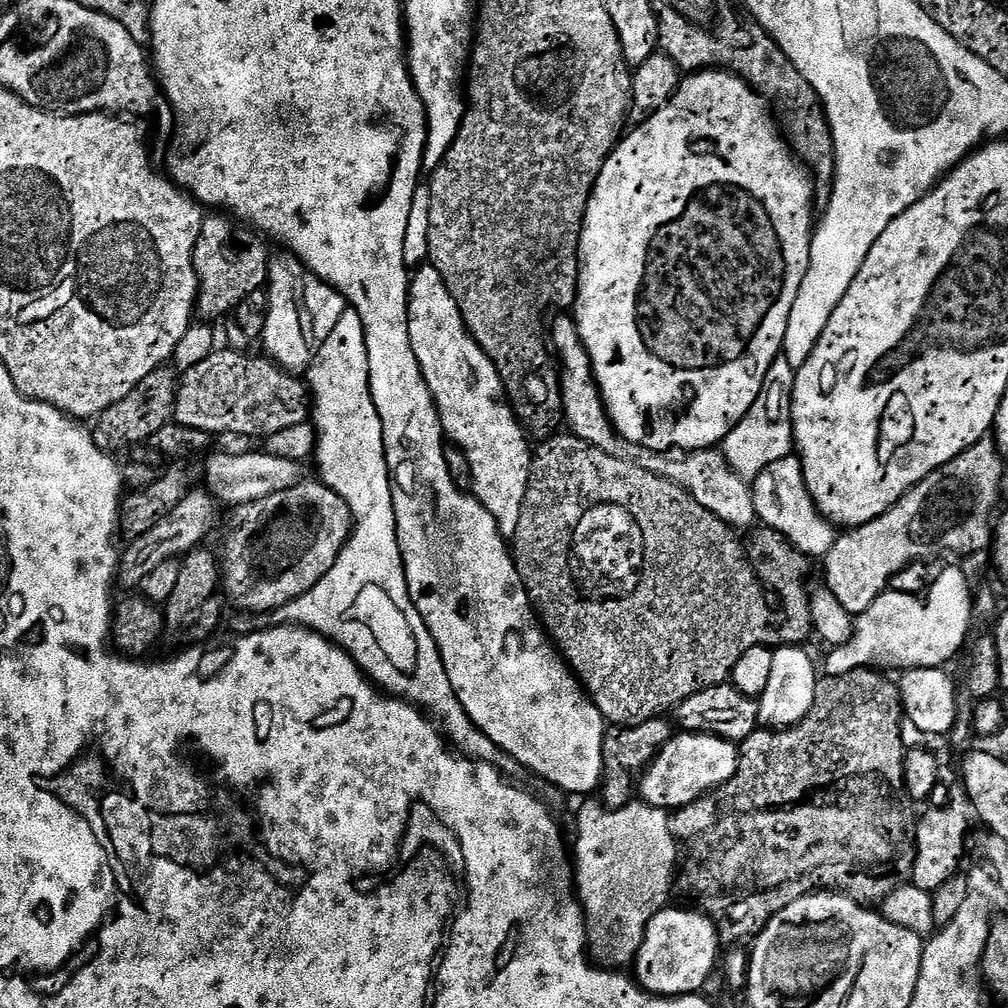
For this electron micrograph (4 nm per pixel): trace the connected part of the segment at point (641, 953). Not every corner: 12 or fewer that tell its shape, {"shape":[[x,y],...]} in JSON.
{"shape":[[663,908],[636,955],[654,996],[699,993],[722,941],[702,912]]}

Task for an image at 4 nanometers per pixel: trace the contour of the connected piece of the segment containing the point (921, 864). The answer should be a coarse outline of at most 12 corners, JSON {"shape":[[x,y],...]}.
{"shape":[[963,783],[917,819],[910,883],[935,894],[961,871],[971,801]]}

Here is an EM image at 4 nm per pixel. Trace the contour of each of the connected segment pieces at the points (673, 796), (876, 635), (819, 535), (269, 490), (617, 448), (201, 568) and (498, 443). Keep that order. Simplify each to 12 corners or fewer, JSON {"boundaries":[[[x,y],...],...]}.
{"boundaries":[[[681,731],[639,777],[638,796],[679,810],[734,778],[737,745]],[[960,568],[928,600],[883,592],[852,641],[824,660],[855,668],[941,668],[969,639],[974,592]],[[799,455],[751,481],[756,519],[809,558],[838,532],[821,516]],[[265,450],[211,453],[205,485],[223,505],[300,483],[301,463]],[[571,315],[550,320],[571,435],[623,460]],[[180,560],[164,609],[166,640],[200,646],[220,624],[222,560]],[[442,274],[411,277],[408,329],[445,437],[501,534],[534,452]]]}

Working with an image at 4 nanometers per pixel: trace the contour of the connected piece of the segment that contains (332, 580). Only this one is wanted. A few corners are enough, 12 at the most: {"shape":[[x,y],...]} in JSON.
{"shape":[[345,310],[306,373],[322,483],[352,535],[259,613],[343,648],[449,745],[516,759],[458,702],[408,593],[366,334]]}

